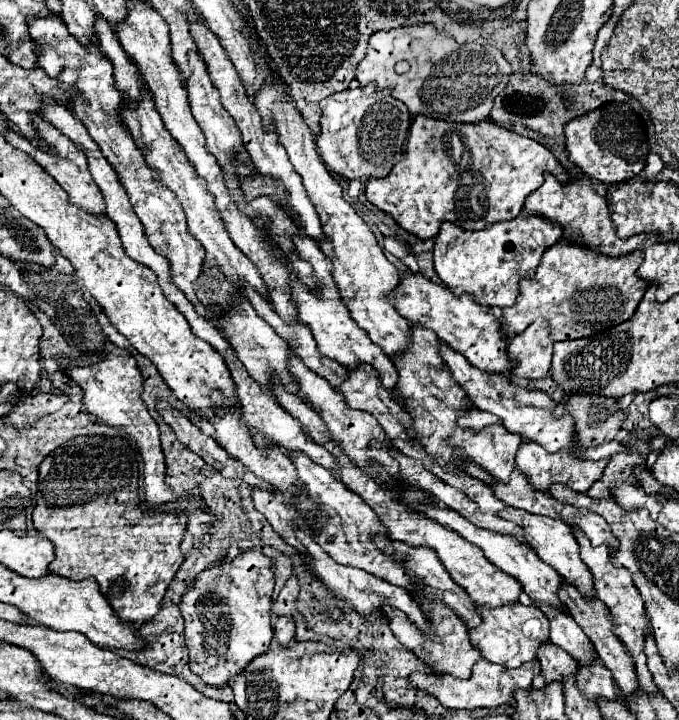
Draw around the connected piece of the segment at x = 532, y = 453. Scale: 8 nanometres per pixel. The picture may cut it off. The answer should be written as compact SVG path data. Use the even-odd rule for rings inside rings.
M524 442L520 444L520 450L516 454L516 468L518 472L526 474L528 482L532 488L540 488L540 492L546 492L550 490L550 486L554 484L564 484L568 488L572 488L574 492L582 492L586 494L588 488L602 478L602 472L606 468L608 460L602 460L602 462L590 462L590 460L574 460L572 456L568 456L566 452L556 452L556 454L550 454L546 452L542 446L538 446L536 442Z

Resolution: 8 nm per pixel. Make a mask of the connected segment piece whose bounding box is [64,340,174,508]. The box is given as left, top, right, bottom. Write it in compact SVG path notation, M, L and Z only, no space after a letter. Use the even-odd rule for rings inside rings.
M110 340L104 342L104 352L106 352L104 358L98 360L96 364L90 364L90 366L72 364L72 366L64 368L64 374L68 378L72 378L82 388L84 408L92 416L96 416L96 420L100 424L106 424L106 426L118 428L120 432L126 432L138 444L140 456L144 460L146 506L156 508L156 506L164 506L168 502L174 502L174 490L166 484L168 474L166 474L164 452L160 446L160 430L158 430L158 424L154 422L154 418L150 416L150 412L142 400L144 380L142 380L142 374L138 370L138 364L126 348L118 348Z

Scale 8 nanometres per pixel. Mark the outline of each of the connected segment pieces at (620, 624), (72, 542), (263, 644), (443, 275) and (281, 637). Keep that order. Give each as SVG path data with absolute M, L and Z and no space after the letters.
M574 530L574 536L580 544L580 556L584 560L584 564L590 568L592 576L594 576L594 588L596 588L596 596L608 606L612 618L614 618L614 632L616 636L626 644L626 648L630 650L630 654L634 656L634 666L636 666L636 674L638 674L638 680L640 680L640 686L646 694L654 696L656 694L656 684L646 668L646 654L644 654L644 642L646 642L646 630L650 628L650 620L646 616L646 606L642 604L642 596L640 592L634 588L634 580L630 576L630 572L626 572L624 568L616 568L612 562L610 562L610 552L606 546L598 546L598 548L592 548L588 538L580 532L580 530Z
M78 436L50 452L38 466L38 472L40 478L32 522L34 528L54 544L56 558L50 564L50 572L70 580L86 580L92 576L98 582L102 596L106 596L122 620L136 626L150 622L158 614L166 588L184 562L180 542L186 530L172 512L144 512L140 508L138 454L132 448L132 442L124 436Z
M244 552L238 554L232 562L222 562L218 566L210 566L198 574L190 590L182 596L182 616L186 620L186 646L190 650L190 670L198 674L208 686L226 686L232 678L240 676L250 660L262 656L272 642L272 590L274 590L274 574L270 570L272 560L260 552Z
M522 212L520 216L516 216L514 220L508 222L498 222L492 226L486 226L484 230L478 232L468 232L462 230L458 226L454 226L452 222L444 222L440 226L440 232L436 236L436 246L434 246L434 268L438 278L456 294L470 294L480 306L512 306L516 302L518 296L518 280L522 276L526 276L528 270L534 270L540 262L540 256L546 248L550 248L552 244L556 244L562 238L562 228L558 228L558 224L550 224L546 220L540 220L540 216L526 216L526 212Z
M278 618L274 626L274 640L280 646L294 644L294 620L292 618Z

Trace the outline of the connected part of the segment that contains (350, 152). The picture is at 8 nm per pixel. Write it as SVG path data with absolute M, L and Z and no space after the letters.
M370 86L348 88L320 100L320 108L322 130L316 140L318 154L330 172L342 180L384 178L402 160L412 114L386 90L376 92Z

